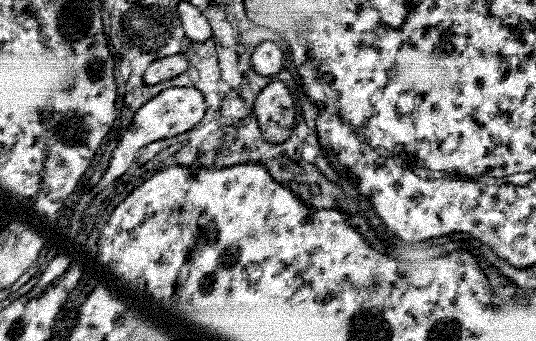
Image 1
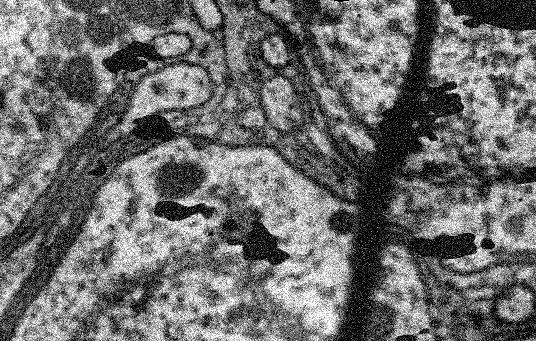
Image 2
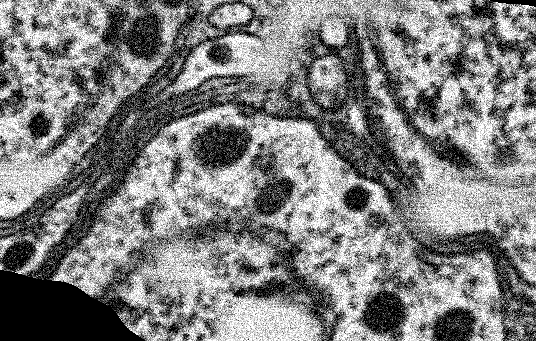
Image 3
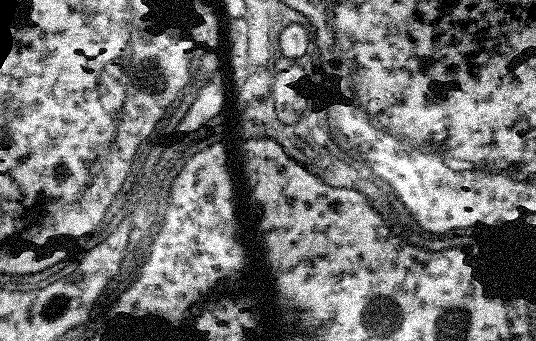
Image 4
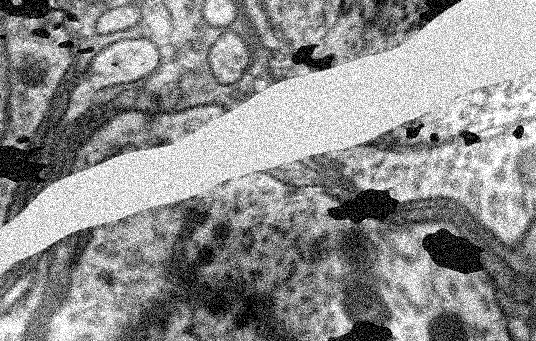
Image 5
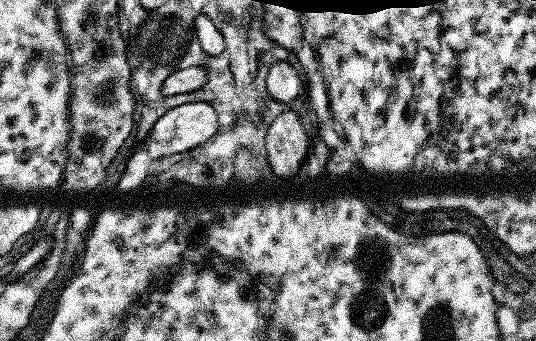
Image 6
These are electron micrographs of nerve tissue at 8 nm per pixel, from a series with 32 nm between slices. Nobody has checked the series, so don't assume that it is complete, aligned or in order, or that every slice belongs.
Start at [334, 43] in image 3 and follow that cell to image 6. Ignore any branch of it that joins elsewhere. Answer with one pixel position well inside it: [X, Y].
[283, 84]

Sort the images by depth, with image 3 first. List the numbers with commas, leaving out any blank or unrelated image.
3, 2, 4, 1, 5, 6

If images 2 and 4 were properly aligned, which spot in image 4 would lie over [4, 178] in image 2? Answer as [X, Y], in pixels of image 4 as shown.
[80, 174]

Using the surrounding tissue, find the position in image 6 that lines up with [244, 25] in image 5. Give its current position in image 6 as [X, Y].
[304, 107]

